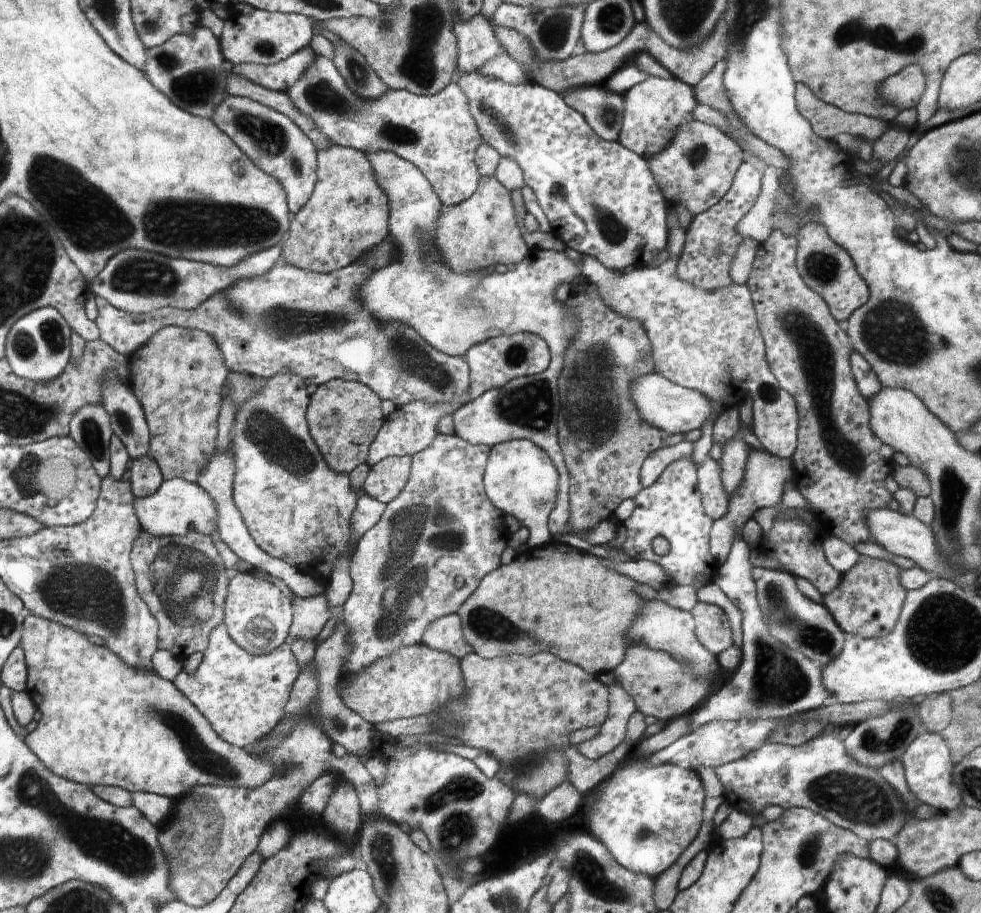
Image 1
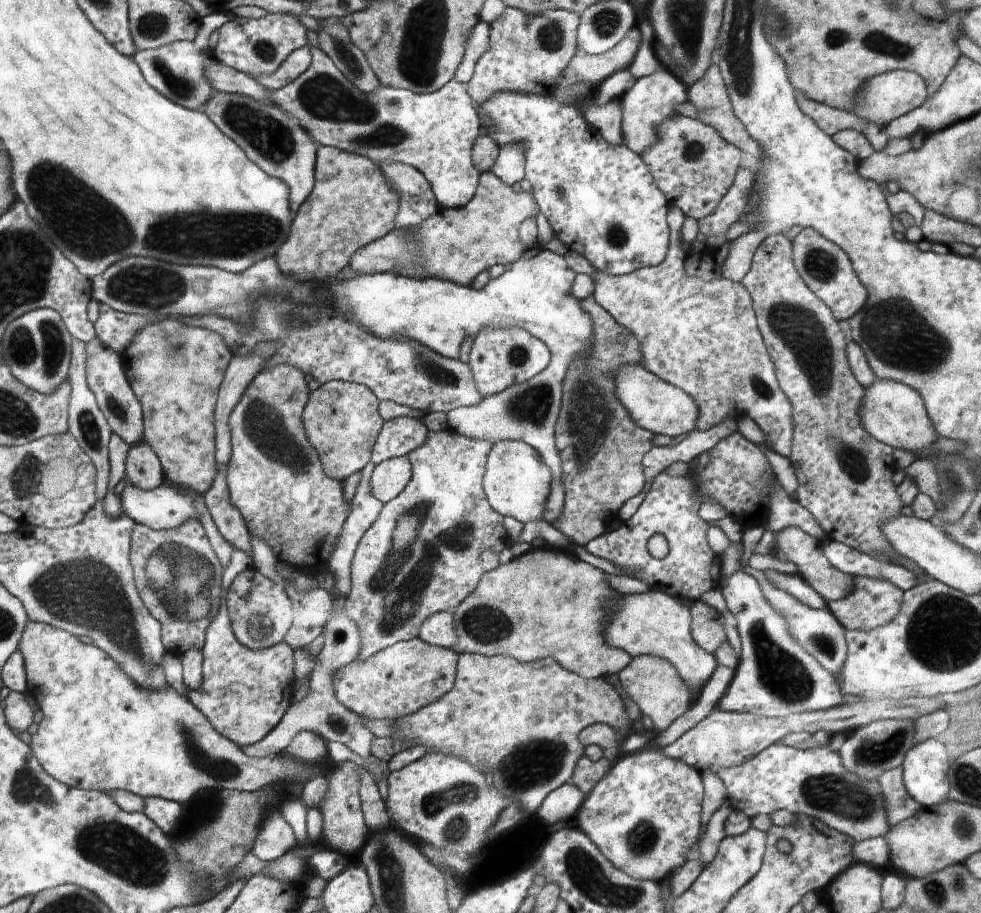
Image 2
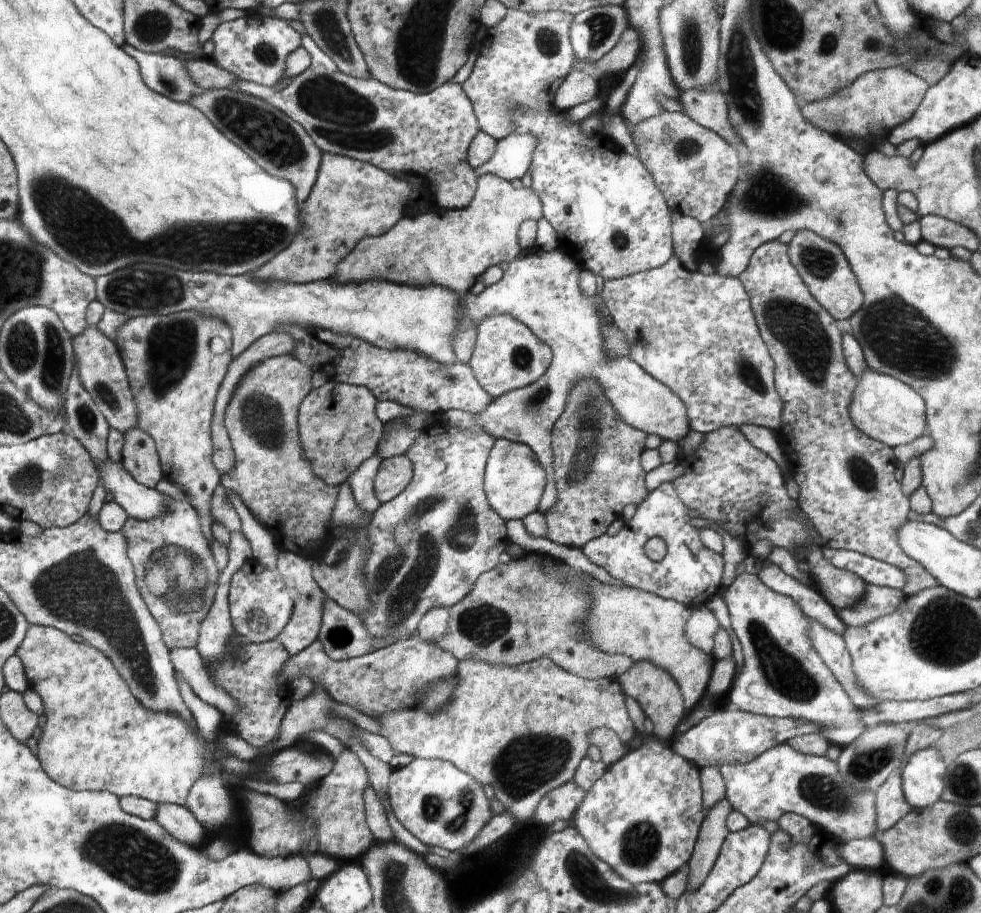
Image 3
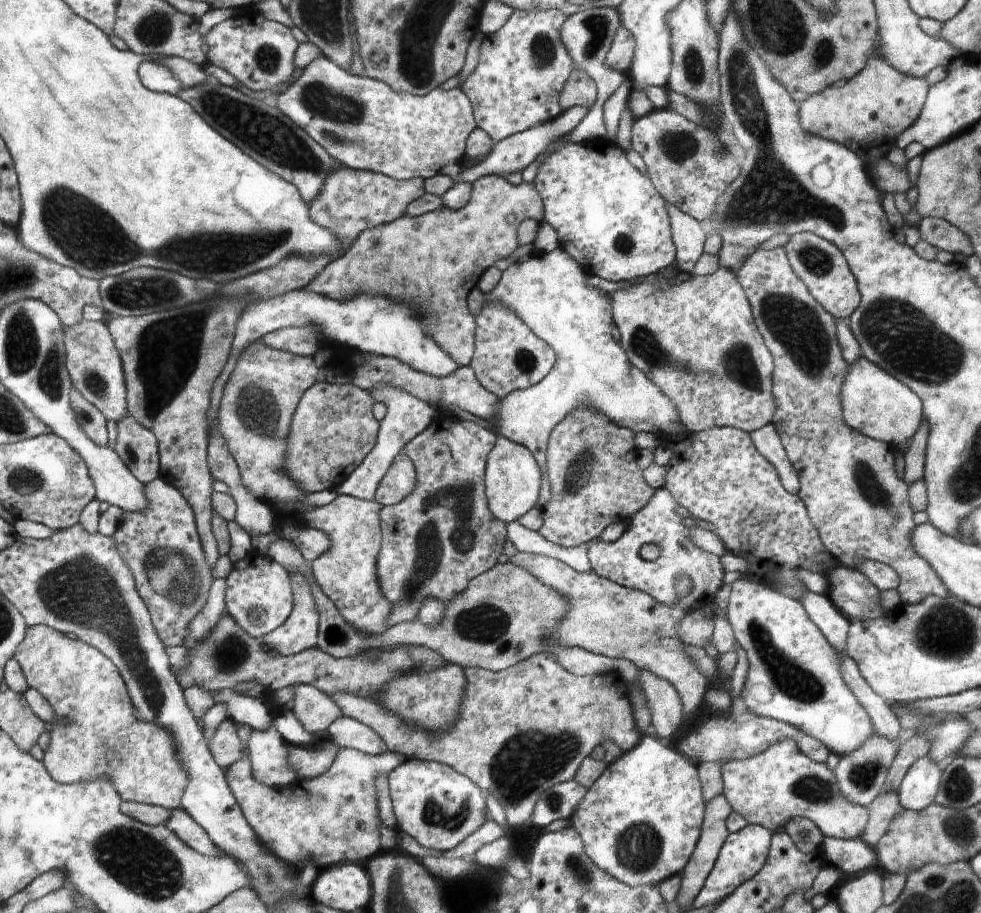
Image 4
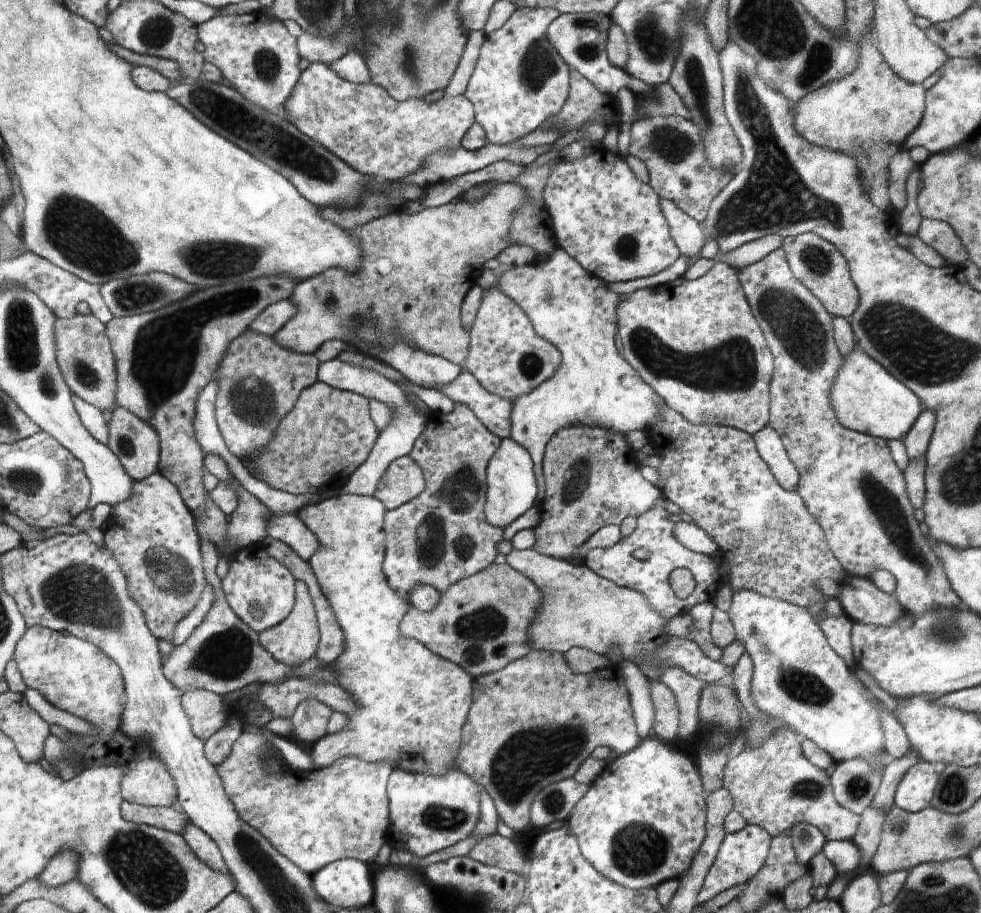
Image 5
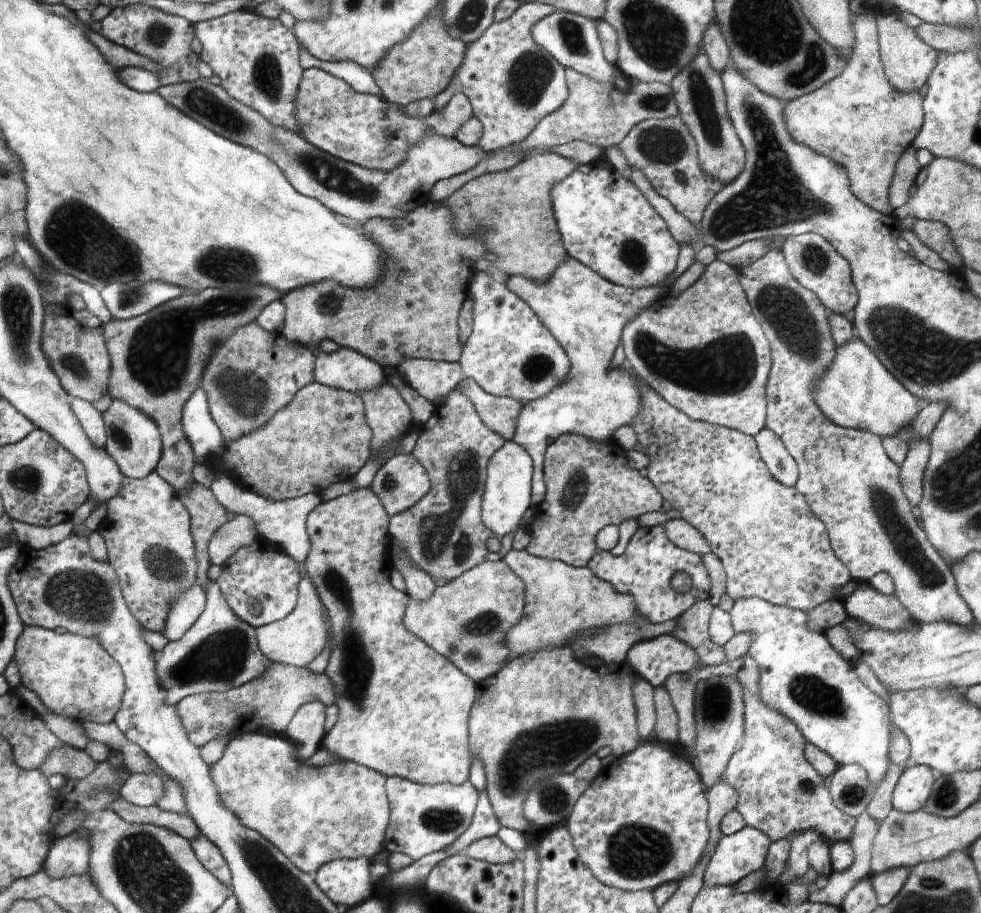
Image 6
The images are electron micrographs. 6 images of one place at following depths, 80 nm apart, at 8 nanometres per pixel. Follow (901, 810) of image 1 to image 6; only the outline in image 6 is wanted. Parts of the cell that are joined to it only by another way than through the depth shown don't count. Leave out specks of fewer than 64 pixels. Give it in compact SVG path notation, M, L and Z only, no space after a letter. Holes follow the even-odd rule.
M748 654L744 655L741 658L741 667L735 674L741 686L745 706L743 737L740 738L742 747L730 757L724 771L724 782L732 785L739 794L735 809L749 827L761 830L772 843L778 839L790 838L804 829L817 830L822 838L830 843L848 841L853 833L855 818L844 814L834 806L827 779L804 756L806 740L798 727L780 711L766 706L759 697L759 676L760 669L755 658Z

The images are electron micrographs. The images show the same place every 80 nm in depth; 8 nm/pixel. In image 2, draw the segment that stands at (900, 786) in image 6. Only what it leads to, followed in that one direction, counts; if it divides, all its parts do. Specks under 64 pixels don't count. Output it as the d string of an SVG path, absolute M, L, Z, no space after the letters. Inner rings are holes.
M936 737L920 741L908 750L901 764L903 766L903 781L906 790L916 802L930 808L930 806L950 800L949 782L946 778L950 764L948 761L946 747Z

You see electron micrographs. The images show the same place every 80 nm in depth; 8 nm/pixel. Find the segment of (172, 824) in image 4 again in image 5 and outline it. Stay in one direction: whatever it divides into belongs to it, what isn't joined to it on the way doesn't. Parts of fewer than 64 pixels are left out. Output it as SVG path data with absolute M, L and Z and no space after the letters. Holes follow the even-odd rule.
M188 821L183 826L181 835L189 843L199 859L202 859L218 871L228 873L228 867L224 862L220 849L199 826L196 826L192 821Z

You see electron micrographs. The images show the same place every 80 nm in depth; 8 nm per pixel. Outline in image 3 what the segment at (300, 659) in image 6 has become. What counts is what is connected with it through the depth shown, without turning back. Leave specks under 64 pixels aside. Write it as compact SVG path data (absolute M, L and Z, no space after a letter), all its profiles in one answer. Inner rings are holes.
M281 551L277 557L277 570L285 579L286 587L292 592L293 617L290 618L285 630L278 634L276 640L286 648L290 655L296 655L313 645L320 637L322 608L328 598L313 578L312 561L307 557L289 551Z

